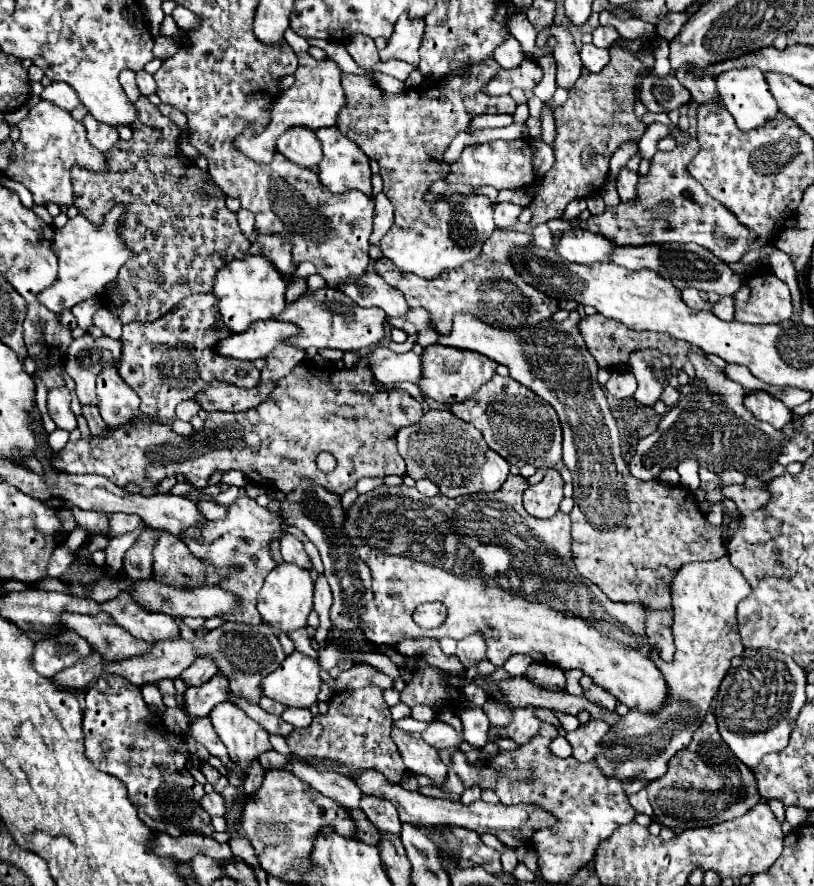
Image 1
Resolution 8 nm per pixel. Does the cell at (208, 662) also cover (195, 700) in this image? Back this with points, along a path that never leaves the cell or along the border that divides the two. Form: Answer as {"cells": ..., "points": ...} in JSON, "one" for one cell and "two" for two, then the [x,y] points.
{"cells":"two","points":[[188,687],[205,684],[210,678],[212,678],[212,676],[215,676],[219,671]]}

